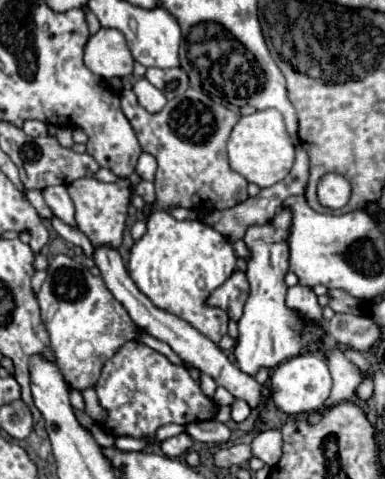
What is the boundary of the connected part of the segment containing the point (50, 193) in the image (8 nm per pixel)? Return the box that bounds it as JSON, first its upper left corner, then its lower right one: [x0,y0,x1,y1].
[42,185,78,229]

